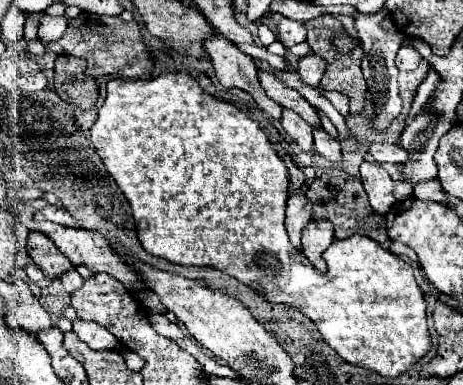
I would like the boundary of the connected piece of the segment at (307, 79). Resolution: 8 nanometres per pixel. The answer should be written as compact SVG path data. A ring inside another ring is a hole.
M307 55L307 57L301 57L299 59L299 65L297 65L297 73L301 77L301 81L313 89L319 87L319 81L325 73L325 61L319 57L319 55Z

